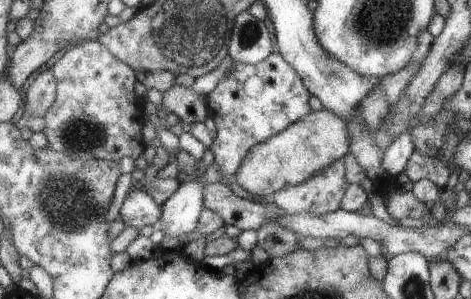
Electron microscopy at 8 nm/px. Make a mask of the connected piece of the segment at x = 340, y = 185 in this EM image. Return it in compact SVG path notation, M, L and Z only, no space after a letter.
M337 159L311 179L274 193L273 202L291 215L303 211L313 215L329 215L341 210L347 187L349 183L345 179L345 163Z

